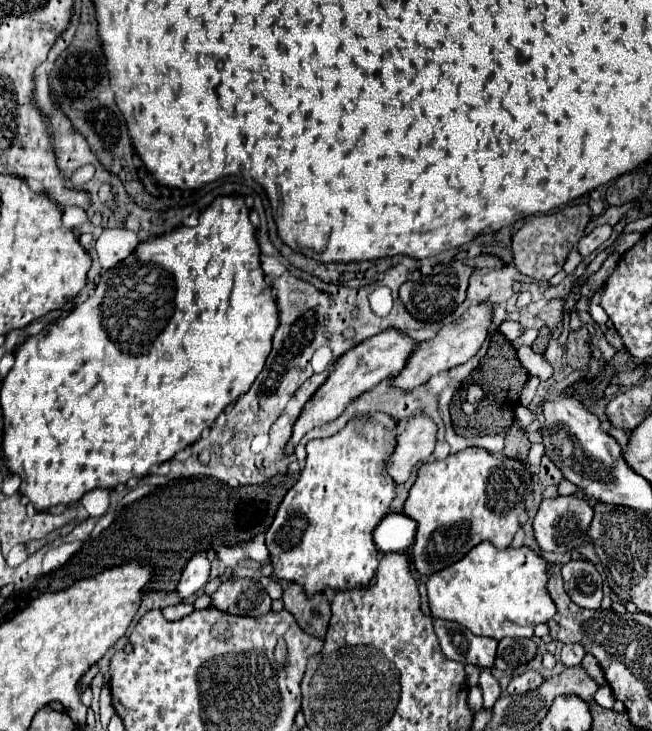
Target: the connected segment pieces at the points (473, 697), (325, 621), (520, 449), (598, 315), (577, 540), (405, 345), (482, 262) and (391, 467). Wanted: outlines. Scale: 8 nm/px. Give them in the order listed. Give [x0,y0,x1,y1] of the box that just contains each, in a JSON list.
[[469,686,483,712],[283,584,331,638],[503,422,531,460],[589,285,608,324],[533,496,593,554],[287,328,417,454],[475,254,505,268],[387,410,437,484]]

